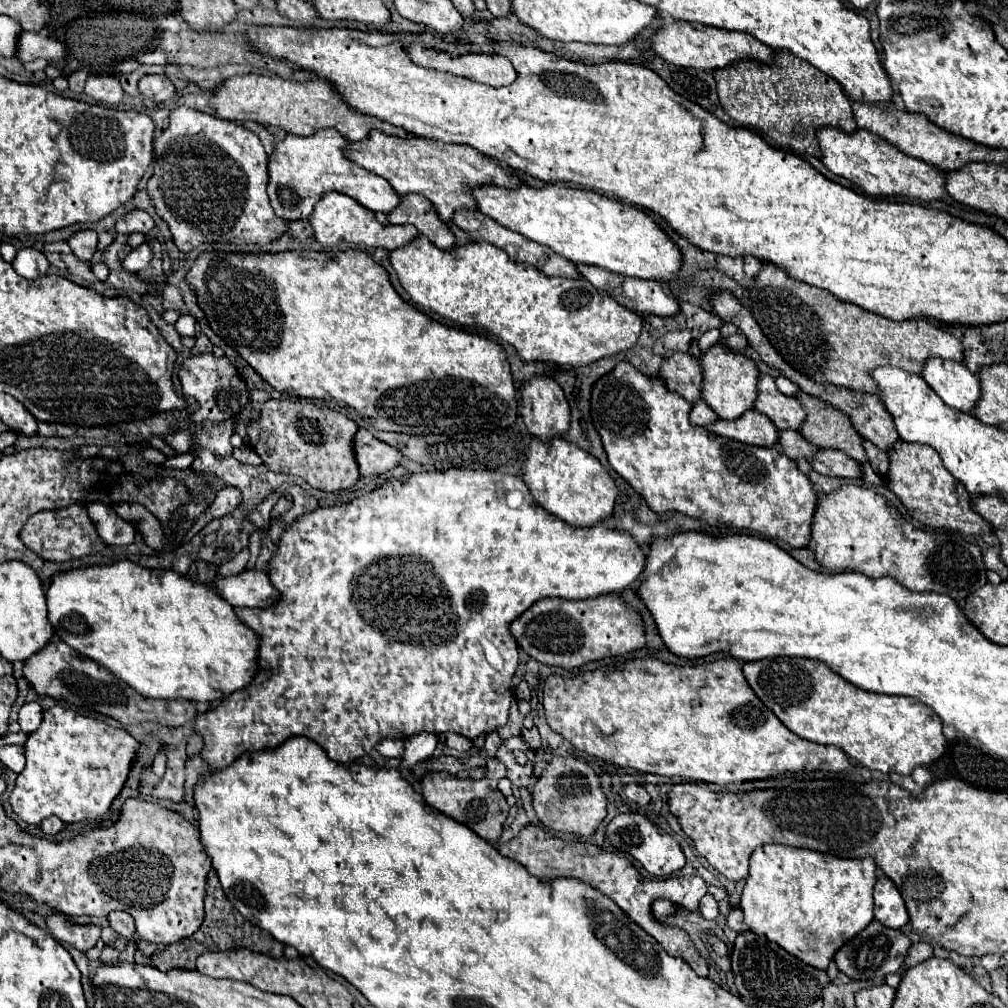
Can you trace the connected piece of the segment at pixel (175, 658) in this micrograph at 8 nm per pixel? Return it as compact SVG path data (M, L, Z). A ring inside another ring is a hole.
M128 559L112 563L112 565L92 565L92 567L78 567L64 573L56 573L50 581L50 587L46 591L46 603L48 603L48 621L54 627L54 635L62 639L66 645L70 645L78 655L92 659L100 667L108 669L114 677L130 685L138 695L146 699L188 699L188 701L214 701L222 699L224 695L230 695L236 689L242 689L248 685L248 681L256 673L256 651L258 651L258 637L254 633L246 631L244 625L234 617L232 605L228 605L212 587L196 583L176 571L164 571L164 569L146 569L140 567Z

